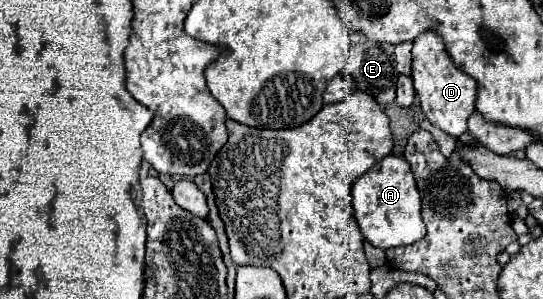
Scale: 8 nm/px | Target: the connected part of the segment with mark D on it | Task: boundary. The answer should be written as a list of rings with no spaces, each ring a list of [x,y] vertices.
[[[435,30],[421,32],[413,40],[413,66],[411,66],[411,78],[415,84],[415,92],[421,102],[421,110],[425,112],[427,120],[441,128],[443,132],[451,136],[461,136],[467,132],[467,118],[475,112],[477,102],[477,82],[459,70],[451,56],[445,50],[441,34],[435,34]]]

